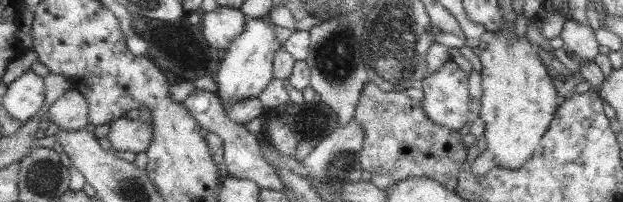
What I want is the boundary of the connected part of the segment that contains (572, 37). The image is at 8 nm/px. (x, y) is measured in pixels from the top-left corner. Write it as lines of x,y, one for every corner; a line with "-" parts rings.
567,19
558,37
564,45
552,51
553,57
574,73
577,73
580,63
592,61
599,53
593,30
587,24
578,24

